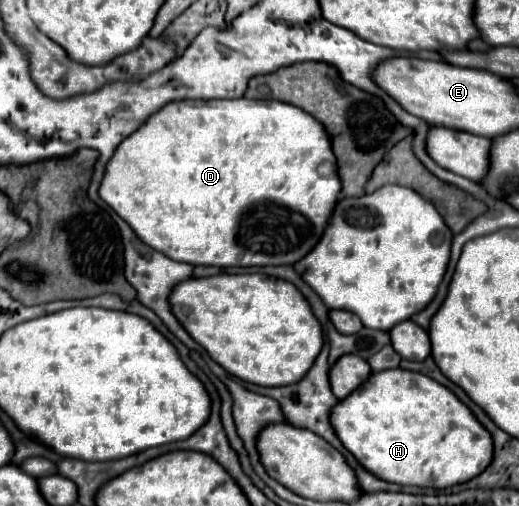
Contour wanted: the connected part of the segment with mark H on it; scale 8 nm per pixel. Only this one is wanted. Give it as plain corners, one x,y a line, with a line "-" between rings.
403,368
371,372
355,394
331,410
331,426
365,470
401,486
449,488
481,474
493,458
491,436
457,396
433,378

